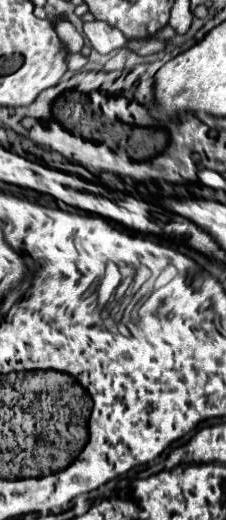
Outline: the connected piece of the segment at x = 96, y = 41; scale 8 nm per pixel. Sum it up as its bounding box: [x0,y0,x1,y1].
[83,20,129,54]

